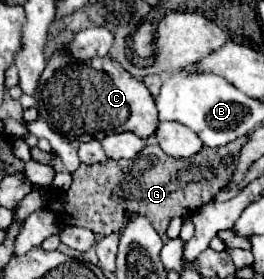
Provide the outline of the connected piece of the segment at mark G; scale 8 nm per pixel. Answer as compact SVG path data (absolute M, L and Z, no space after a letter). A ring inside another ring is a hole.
M244 135L224 147L202 147L188 159L174 159L170 155L164 155L158 145L146 145L134 159L108 159L106 163L92 165L82 163L74 171L74 183L64 197L42 197L40 191L32 191L18 203L16 215L20 221L24 221L38 209L50 209L54 215L58 215L56 219L60 225L76 225L86 227L96 235L110 235L124 229L124 215L126 211L132 211L148 217L152 227L164 235L172 217L196 213L204 203L212 201L216 193L228 185L236 171L240 149L246 141L248 137Z

